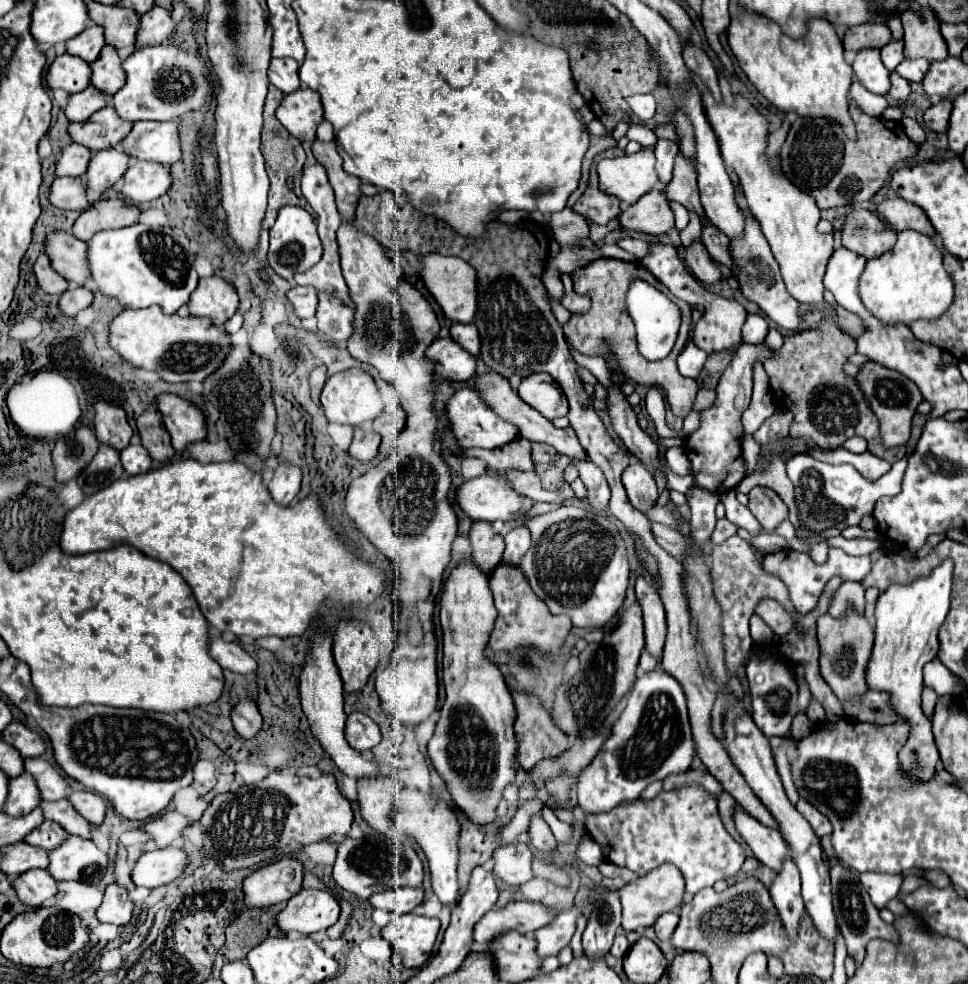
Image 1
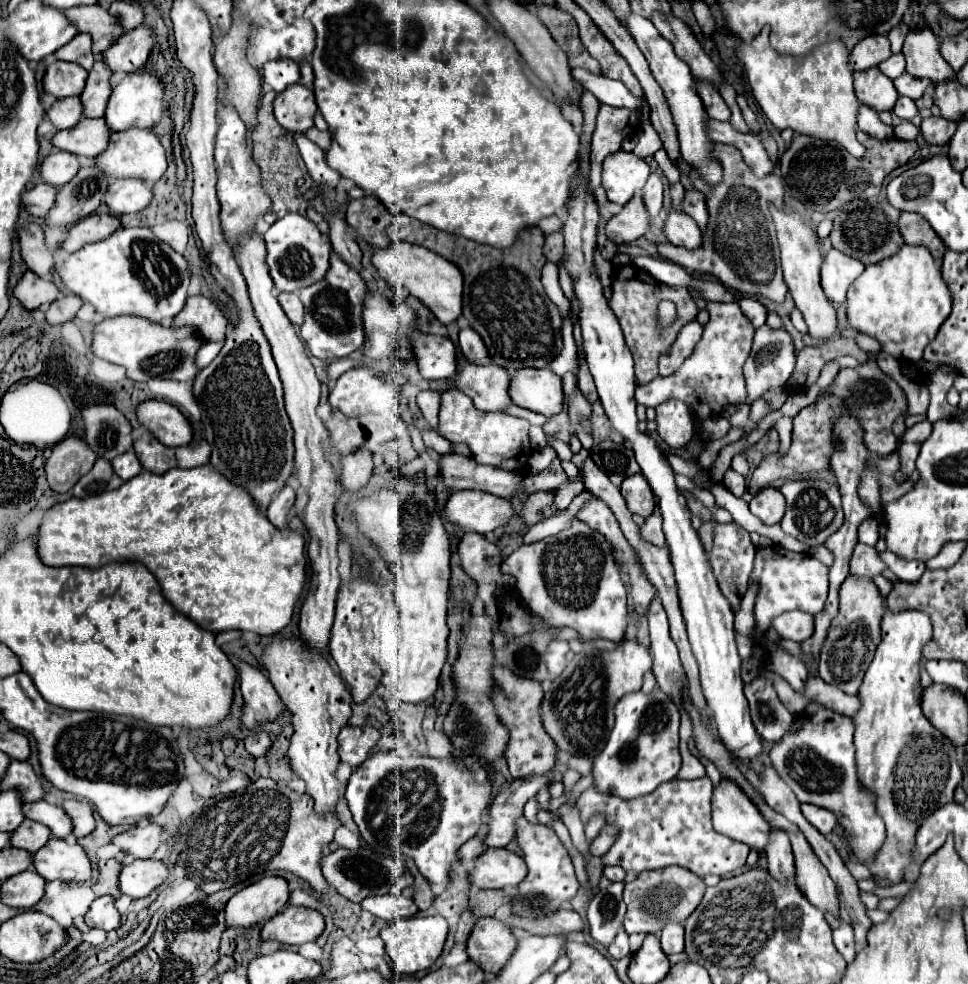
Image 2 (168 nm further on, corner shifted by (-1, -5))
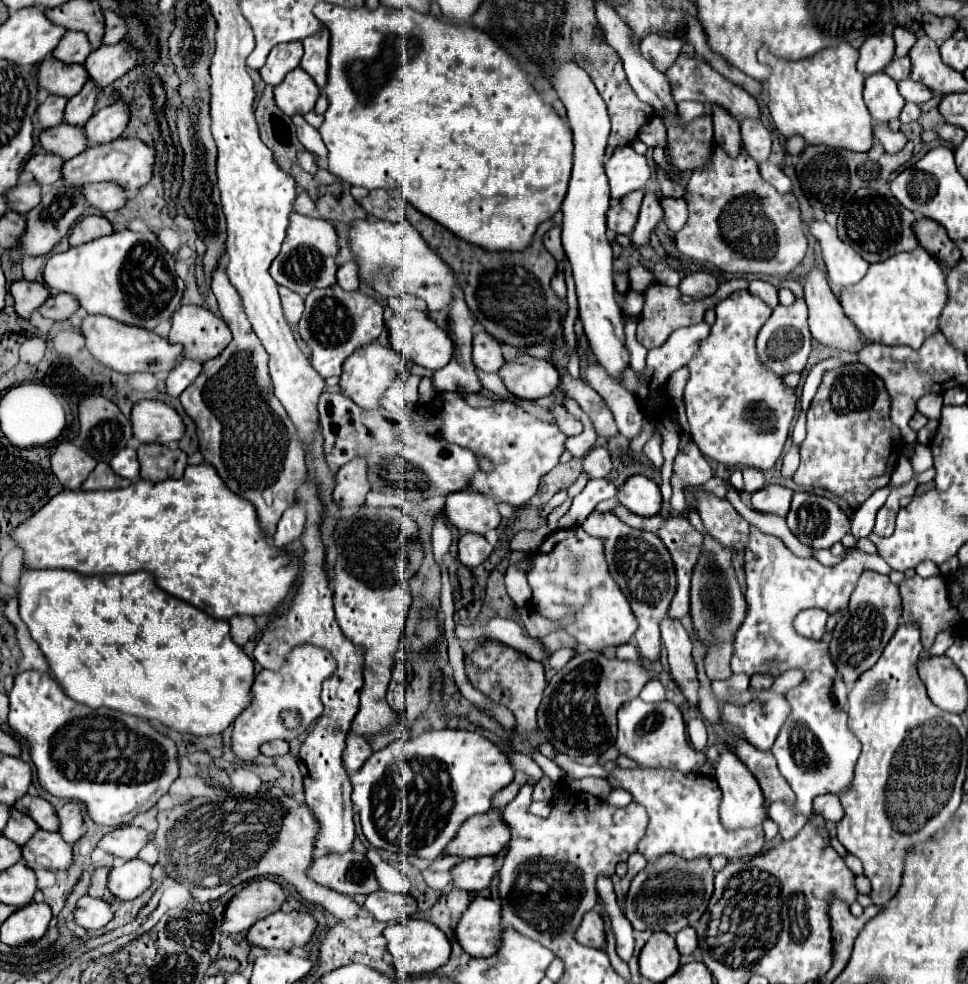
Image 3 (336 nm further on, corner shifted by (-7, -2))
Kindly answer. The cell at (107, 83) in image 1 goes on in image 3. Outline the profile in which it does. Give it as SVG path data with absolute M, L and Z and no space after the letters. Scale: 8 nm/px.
M88 80L86 86L68 100L66 106L66 124L78 124L84 126L92 114L94 114L94 106L96 106L96 98L98 98L100 86L94 80Z

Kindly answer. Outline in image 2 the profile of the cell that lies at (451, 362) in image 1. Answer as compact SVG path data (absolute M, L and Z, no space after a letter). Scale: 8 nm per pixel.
M412 333L414 361L426 379L450 379L456 375L456 349L448 337Z

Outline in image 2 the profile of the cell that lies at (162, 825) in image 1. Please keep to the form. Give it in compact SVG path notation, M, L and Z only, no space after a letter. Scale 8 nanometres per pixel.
M140 823L130 827L128 831L116 835L112 839L112 843L128 855L134 855L136 859L148 859L160 845L160 835L162 835L162 827L158 827L156 823Z

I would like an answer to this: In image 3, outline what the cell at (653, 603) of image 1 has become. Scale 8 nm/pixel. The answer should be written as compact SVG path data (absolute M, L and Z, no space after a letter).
M664 618L660 622L662 642L668 652L668 664L672 680L682 690L686 702L696 708L698 706L698 678L694 660L690 656L690 634L680 620Z

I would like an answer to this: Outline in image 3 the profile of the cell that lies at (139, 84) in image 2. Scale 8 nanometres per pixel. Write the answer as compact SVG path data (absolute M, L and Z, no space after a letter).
M120 98L114 104L110 104L108 108L98 110L84 126L90 142L94 144L102 144L106 140L114 140L118 136L124 134L128 122L130 122L130 102Z

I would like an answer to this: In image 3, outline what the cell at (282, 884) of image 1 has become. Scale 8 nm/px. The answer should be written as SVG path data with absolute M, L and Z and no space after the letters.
M272 880L250 882L226 906L222 932L224 934L248 932L258 920L278 912L284 900L286 896L278 882Z

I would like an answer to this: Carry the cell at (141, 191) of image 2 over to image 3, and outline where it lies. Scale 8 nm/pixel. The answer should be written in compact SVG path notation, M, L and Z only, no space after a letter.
M98 182L84 188L90 204L102 212L122 210L128 204L128 192L116 182Z

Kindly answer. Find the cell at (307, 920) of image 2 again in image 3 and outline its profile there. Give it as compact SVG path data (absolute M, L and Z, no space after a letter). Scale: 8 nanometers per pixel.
M274 912L268 918L254 924L248 930L252 946L290 950L294 946L306 946L316 930L316 920L308 912Z

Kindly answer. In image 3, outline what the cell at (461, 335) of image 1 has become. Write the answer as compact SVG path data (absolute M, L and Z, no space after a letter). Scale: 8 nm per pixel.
M488 332L474 334L472 360L474 360L474 366L484 372L498 372L504 366L502 348Z

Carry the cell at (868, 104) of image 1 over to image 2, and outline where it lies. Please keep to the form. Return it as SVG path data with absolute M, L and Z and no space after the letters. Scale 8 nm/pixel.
M866 105L860 107L860 113L858 113L858 127L860 131L864 131L866 135L878 139L878 141L886 141L886 139L892 139L894 137L894 129L890 125L884 125L880 119L878 119L878 113Z

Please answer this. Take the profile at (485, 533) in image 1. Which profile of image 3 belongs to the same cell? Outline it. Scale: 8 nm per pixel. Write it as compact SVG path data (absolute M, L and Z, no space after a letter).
M464 534L458 540L458 558L464 566L474 568L480 566L492 554L494 546L480 534Z

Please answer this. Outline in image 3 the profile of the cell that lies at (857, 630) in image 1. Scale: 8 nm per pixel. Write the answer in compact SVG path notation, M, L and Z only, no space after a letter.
M870 570L862 572L850 596L850 604L846 612L842 612L842 618L834 628L828 648L832 662L846 684L854 684L862 672L866 672L868 668L872 668L872 664L876 664L888 640L896 632L900 612L902 606L900 606L898 586L892 584L888 576L882 576L878 572L870 572Z

